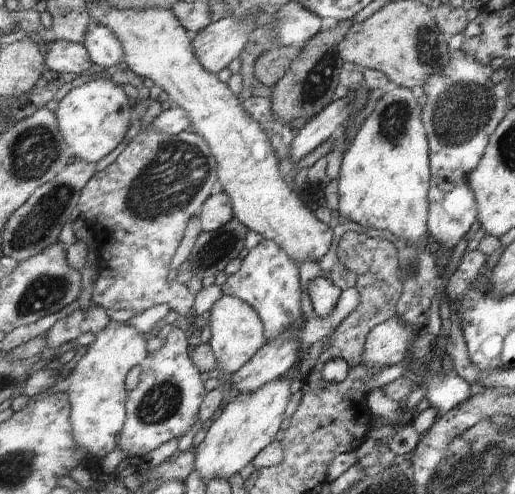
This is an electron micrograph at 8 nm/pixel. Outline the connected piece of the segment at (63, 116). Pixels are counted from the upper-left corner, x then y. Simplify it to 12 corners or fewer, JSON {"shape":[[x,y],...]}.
{"shape":[[123,87],[72,89],[55,115],[76,160],[95,165],[131,126]]}

